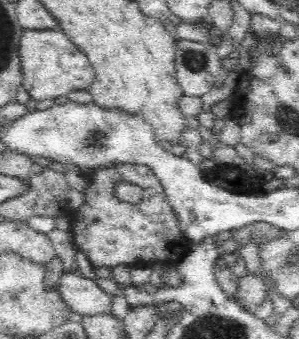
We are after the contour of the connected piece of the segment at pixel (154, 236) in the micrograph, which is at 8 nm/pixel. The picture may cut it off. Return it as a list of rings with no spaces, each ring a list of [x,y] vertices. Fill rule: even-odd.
[[[125,164],[113,169],[96,169],[91,185],[86,189],[86,202],[71,215],[70,228],[77,251],[88,257],[93,267],[116,265],[159,264],[174,268],[181,261],[191,243],[182,230],[182,222],[170,201],[166,186],[149,165]],[[125,181],[143,189],[142,198],[135,204],[122,201],[115,194],[115,187]]]

